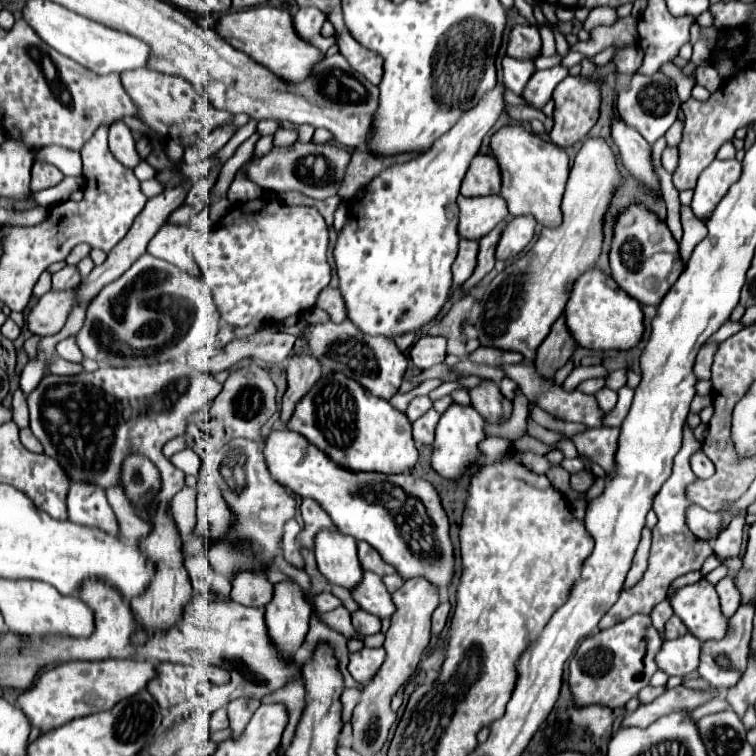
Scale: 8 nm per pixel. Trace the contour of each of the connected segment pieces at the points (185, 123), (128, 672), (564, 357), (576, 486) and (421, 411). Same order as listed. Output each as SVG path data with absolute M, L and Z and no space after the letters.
M141 67L133 71L123 71L121 83L127 95L137 105L135 117L141 123L145 123L149 129L153 129L153 133L157 133L159 137L177 139L183 147L197 145L209 133L233 121L231 113L219 111L209 101L203 101L203 97L199 97L199 93L191 85L187 85L181 77L171 77L171 75L163 75L163 73Z
M135 659L71 661L45 671L35 681L35 685L19 697L17 705L31 719L33 727L39 727L45 733L71 719L111 709L121 699L137 695L155 677L157 669L149 661L135 661Z
M559 317L559 321L555 321L555 325L551 327L551 333L547 335L547 341L543 341L537 351L535 369L543 379L551 379L569 361L575 347L577 345L569 335L563 317Z
M579 471L579 473L575 473L575 475L569 477L569 487L573 491L579 491L579 493L587 491L591 487L591 483L593 483L593 475L585 473L585 471Z
M425 395L425 397L415 397L415 399L409 403L407 419L413 423L413 421L417 421L421 415L425 415L431 407L433 407L433 401L431 401L427 395Z

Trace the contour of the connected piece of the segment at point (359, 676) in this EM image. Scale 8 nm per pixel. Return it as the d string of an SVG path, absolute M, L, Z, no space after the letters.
M363 647L357 653L351 653L349 659L349 673L353 675L353 679L357 683L369 683L371 677L375 677L375 673L381 669L385 661L385 649L369 649Z

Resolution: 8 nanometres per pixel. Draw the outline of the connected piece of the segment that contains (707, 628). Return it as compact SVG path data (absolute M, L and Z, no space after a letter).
M707 579L675 589L669 595L669 603L673 613L687 625L689 633L701 641L723 637L727 631L729 619L721 617L719 597Z

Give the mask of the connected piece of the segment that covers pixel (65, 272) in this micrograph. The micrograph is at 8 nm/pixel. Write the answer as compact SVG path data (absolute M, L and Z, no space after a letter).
M67 265L61 271L53 273L53 289L71 289L81 283L79 269L75 265Z

